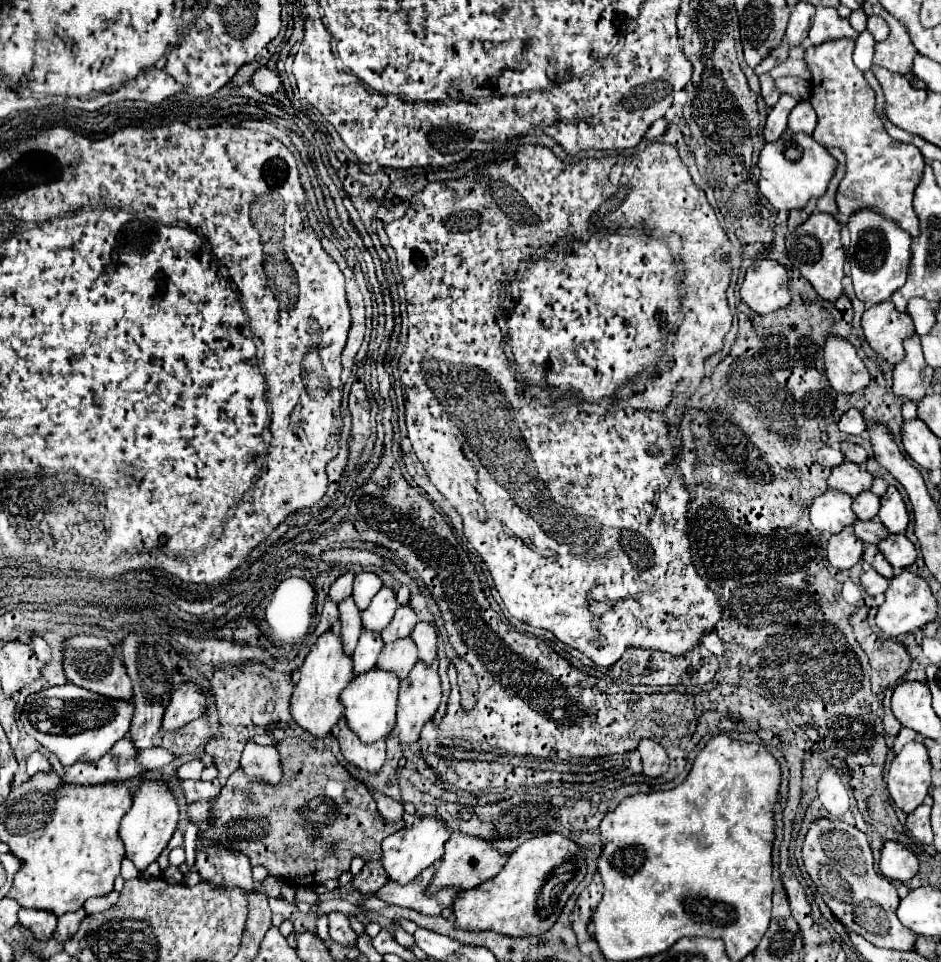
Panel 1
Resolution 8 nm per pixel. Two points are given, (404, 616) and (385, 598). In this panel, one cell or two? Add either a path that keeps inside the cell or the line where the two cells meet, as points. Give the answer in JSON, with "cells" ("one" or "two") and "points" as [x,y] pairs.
{"cells":"two","points":[[380,634],[383,633],[387,625],[393,620],[393,615],[398,606]]}

